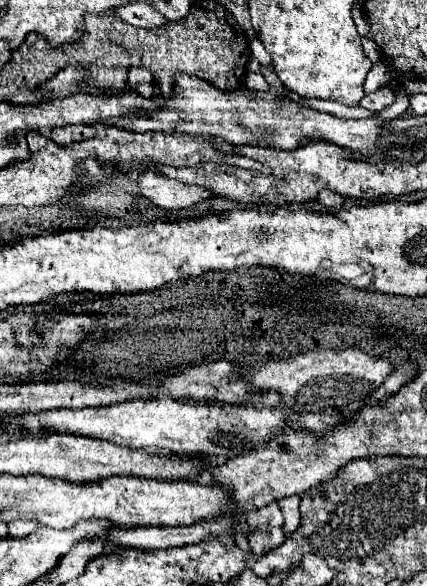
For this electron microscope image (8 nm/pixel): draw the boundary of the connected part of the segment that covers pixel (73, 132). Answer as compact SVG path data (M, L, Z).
M67 125L63 129L53 129L51 131L51 139L61 145L67 147L75 141L85 141L85 139L93 139L97 134L96 127L93 125Z

